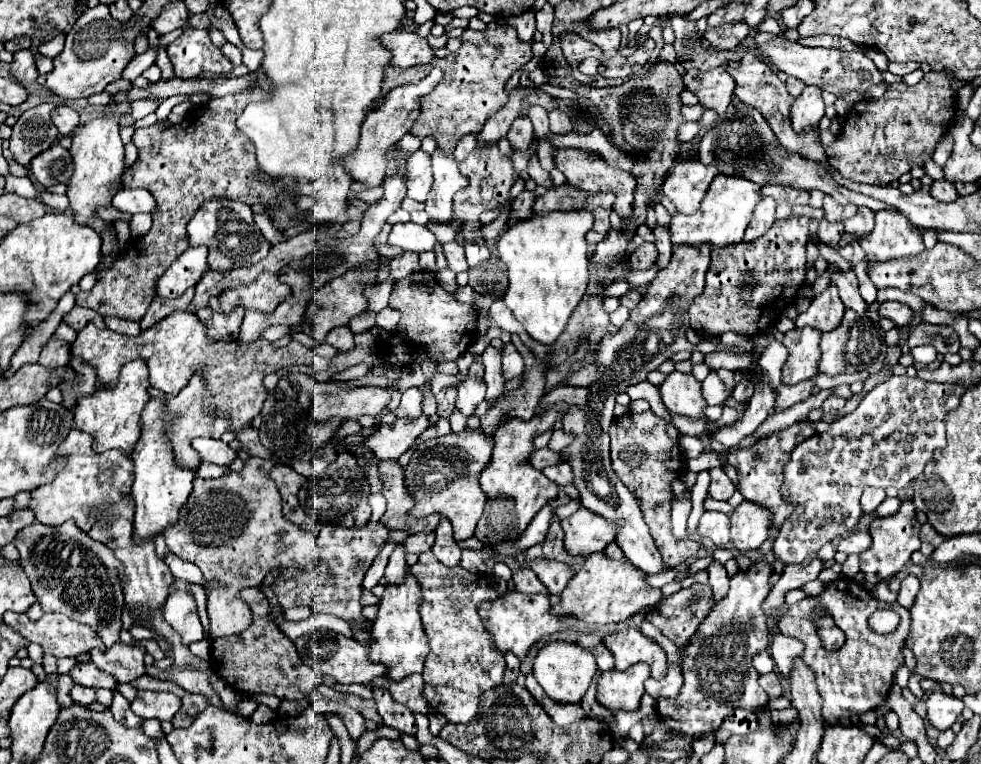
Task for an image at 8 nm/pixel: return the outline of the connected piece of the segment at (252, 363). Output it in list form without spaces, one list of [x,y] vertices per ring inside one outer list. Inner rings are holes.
[[[173,311],[151,329],[141,331],[137,337],[87,325],[79,331],[75,343],[71,345],[71,353],[95,367],[101,385],[115,385],[119,369],[127,361],[141,357],[149,367],[151,385],[169,395],[177,395],[189,383],[191,375],[195,371],[201,371],[211,391],[211,395],[205,399],[207,411],[217,409],[217,413],[225,413],[231,419],[229,429],[237,431],[237,439],[249,455],[271,455],[271,451],[261,445],[257,431],[249,427],[249,421],[259,415],[267,397],[263,377],[291,365],[313,365],[313,351],[297,341],[291,341],[283,349],[275,349],[265,339],[243,347],[237,347],[235,341],[213,341],[207,335],[207,325],[189,311]]]

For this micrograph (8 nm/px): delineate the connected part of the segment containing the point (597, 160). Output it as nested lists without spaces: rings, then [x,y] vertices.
[[[569,147],[569,149],[557,149],[555,151],[555,167],[565,175],[567,183],[573,185],[573,187],[579,187],[583,191],[615,191],[617,199],[615,199],[615,205],[613,209],[619,213],[621,219],[627,219],[631,209],[633,209],[633,191],[635,191],[635,177],[629,173],[629,171],[623,171],[623,169],[617,169],[617,167],[611,167],[599,153],[595,151],[589,151],[589,149],[575,149],[575,147]]]

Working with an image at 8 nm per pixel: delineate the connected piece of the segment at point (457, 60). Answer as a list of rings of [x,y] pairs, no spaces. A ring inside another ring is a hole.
[[[499,25],[493,31],[467,29],[461,39],[463,47],[455,53],[449,53],[445,59],[433,59],[433,63],[429,65],[419,65],[411,69],[391,67],[391,71],[387,71],[387,81],[383,83],[385,95],[387,91],[391,91],[391,87],[417,81],[423,73],[427,73],[425,69],[429,67],[437,65],[443,69],[443,81],[421,99],[421,113],[413,125],[413,133],[421,139],[433,135],[437,139],[437,147],[447,151],[453,151],[461,135],[483,129],[487,117],[491,117],[491,113],[495,113],[495,109],[501,109],[503,101],[507,101],[505,83],[509,81],[509,77],[531,59],[531,45],[521,41],[513,27]]]

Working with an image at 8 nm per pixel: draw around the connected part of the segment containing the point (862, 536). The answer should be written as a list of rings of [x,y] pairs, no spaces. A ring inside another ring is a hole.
[[[857,531],[857,533],[841,539],[837,549],[845,555],[851,555],[851,553],[863,553],[869,545],[871,545],[871,535],[863,533],[863,531]]]

